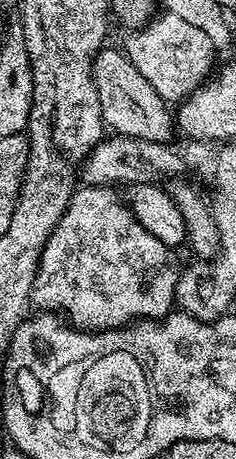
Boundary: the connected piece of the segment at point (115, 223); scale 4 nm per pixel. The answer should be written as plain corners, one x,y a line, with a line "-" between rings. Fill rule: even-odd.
107,186
76,187
74,194
71,195
71,201
65,210
65,214
57,222
53,234
48,238
47,244
43,248
43,253
39,259
39,273
35,275
34,295
37,297
37,300
40,300
40,302
47,307
44,309
58,310
60,313
67,312
63,313
66,319
80,330
106,330
126,325
136,318
162,318
176,307
175,287
178,286
180,273
177,270
175,272
175,264
171,261
171,254
173,254
172,249
161,243
161,241
155,238
149,230
145,229
141,222
138,221
132,209
124,202
123,205
122,202
119,201
118,194
111,191
115,190

